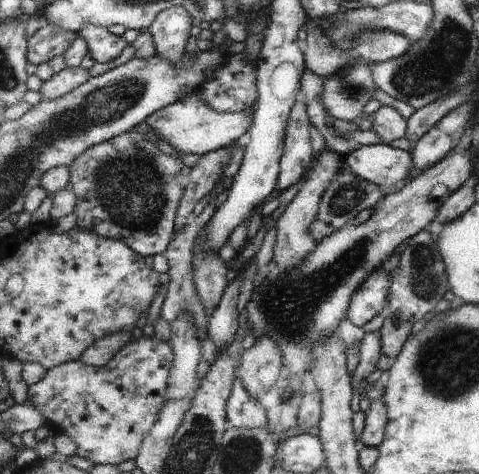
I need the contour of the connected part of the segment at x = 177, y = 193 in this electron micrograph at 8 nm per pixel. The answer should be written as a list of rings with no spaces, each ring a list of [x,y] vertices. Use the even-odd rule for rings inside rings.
[[[131,130],[111,141],[89,148],[68,168],[71,172],[73,192],[77,198],[77,225],[107,239],[124,241],[140,256],[150,260],[157,254],[164,254],[177,232],[175,223],[184,189],[177,176],[183,170],[180,156],[167,149],[150,132]]]

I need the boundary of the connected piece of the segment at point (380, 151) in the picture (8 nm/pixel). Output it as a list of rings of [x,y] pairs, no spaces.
[[[384,143],[362,146],[344,161],[349,171],[381,188],[397,185],[410,178],[414,168],[411,153]]]

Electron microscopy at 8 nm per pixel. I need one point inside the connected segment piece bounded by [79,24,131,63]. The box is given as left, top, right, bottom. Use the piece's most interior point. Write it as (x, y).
(103, 46)

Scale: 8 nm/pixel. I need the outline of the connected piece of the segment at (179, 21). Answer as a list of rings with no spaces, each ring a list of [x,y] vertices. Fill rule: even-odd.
[[[176,5],[161,12],[148,29],[156,45],[158,56],[171,65],[179,65],[187,52],[191,38],[192,14],[183,5]]]

